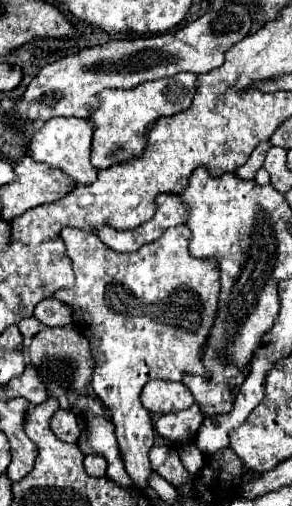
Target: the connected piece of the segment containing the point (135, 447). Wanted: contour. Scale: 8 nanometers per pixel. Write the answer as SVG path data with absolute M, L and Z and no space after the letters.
M185 225L171 227L163 237L143 245L139 251L133 253L117 253L109 249L97 235L75 227L65 227L61 231L61 239L65 241L67 257L73 263L75 285L55 291L53 297L73 309L73 327L83 331L83 335L87 335L91 343L91 353L97 363L91 381L93 391L113 413L115 435L119 439L119 449L127 473L137 483L137 487L145 487L147 477L151 473L147 453L153 447L155 431L149 411L139 401L141 389L151 379L181 381L183 373L203 375L201 347L205 345L205 339L209 335L217 311L219 269L211 259L195 259L189 255L187 251L189 231Z

